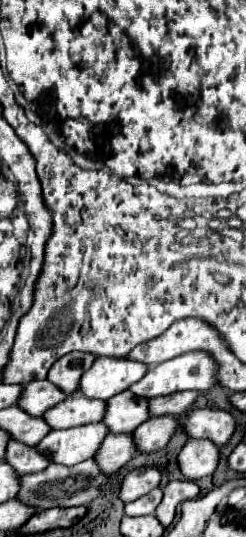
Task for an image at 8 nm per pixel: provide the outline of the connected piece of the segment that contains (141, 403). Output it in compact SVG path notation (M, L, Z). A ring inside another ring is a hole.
M123 391L109 399L107 417L103 421L107 421L111 433L131 433L149 417L149 399L137 397L131 391Z

